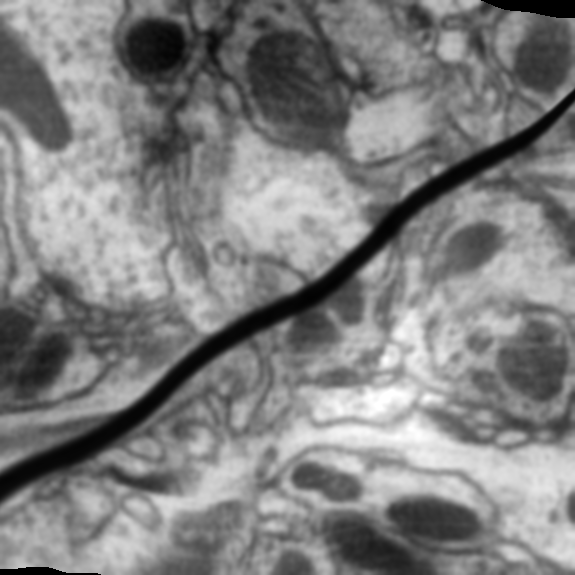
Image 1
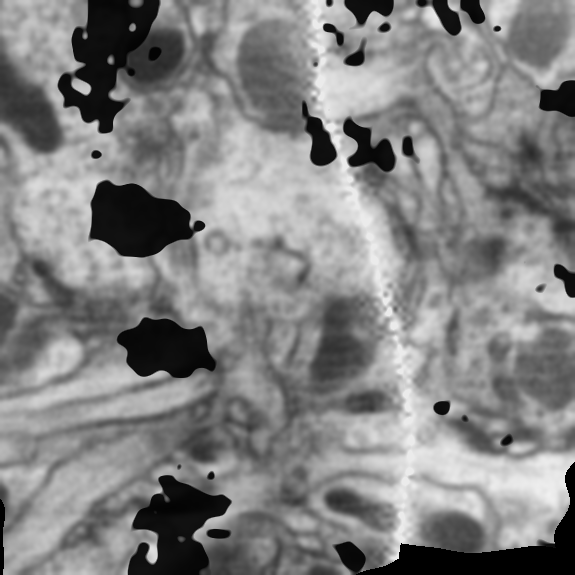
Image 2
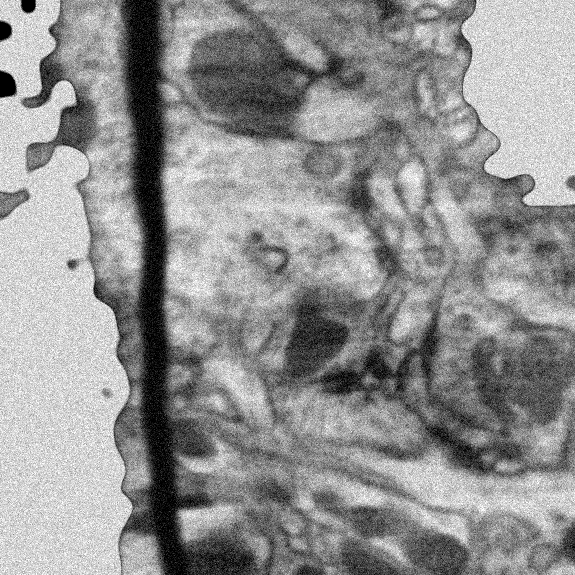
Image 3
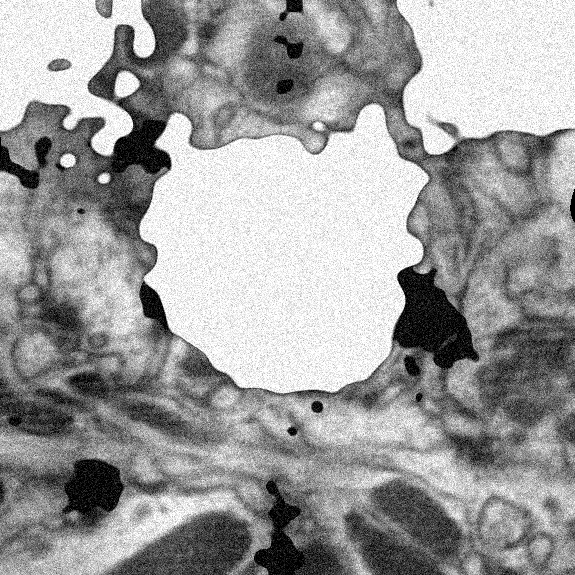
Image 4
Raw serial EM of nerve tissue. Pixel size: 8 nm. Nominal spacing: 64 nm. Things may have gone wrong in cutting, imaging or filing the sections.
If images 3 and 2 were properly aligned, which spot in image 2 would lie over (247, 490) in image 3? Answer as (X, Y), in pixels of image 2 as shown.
(254, 494)

